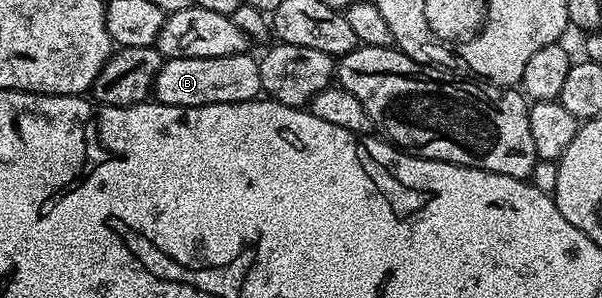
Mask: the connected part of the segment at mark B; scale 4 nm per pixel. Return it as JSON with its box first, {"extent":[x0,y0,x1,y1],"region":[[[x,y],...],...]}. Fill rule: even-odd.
{"extent":[154,51,262,107],"region":[[[245,51],[235,53],[229,57],[207,57],[206,59],[186,59],[185,57],[169,57],[165,60],[164,66],[158,71],[158,79],[154,90],[154,97],[159,104],[169,105],[170,107],[202,107],[203,105],[213,105],[214,103],[238,103],[239,101],[255,101],[261,96],[262,90],[260,87],[260,62],[254,56],[251,57],[251,52]]]}

